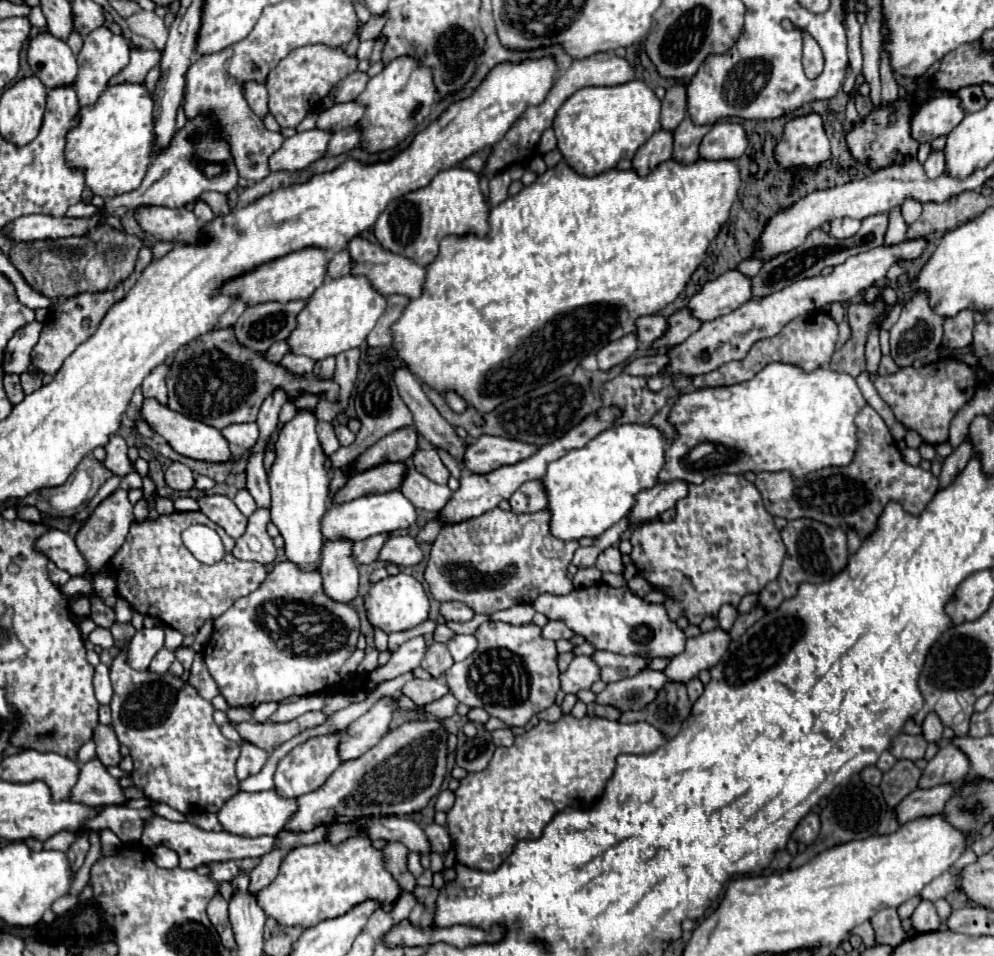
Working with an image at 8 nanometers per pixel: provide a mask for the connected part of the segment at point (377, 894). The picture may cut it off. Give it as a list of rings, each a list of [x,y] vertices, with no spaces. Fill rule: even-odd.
[[[358,832],[356,836],[350,836],[348,840],[340,842],[340,844],[312,844],[312,846],[300,846],[294,848],[280,866],[280,872],[276,876],[276,880],[268,886],[262,888],[256,898],[258,904],[262,906],[262,910],[272,916],[278,924],[282,926],[316,926],[322,920],[328,918],[338,918],[342,914],[346,914],[348,910],[352,910],[356,904],[362,904],[364,900],[376,900],[380,904],[380,908],[384,912],[392,912],[394,902],[400,898],[402,888],[398,884],[398,880],[386,870],[384,864],[384,852],[372,846],[372,840],[368,840],[368,836],[364,836],[364,832]]]

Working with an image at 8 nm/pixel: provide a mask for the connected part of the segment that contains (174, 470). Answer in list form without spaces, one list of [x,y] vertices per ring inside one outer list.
[[[172,462],[168,470],[164,472],[164,478],[166,478],[166,484],[174,490],[192,490],[194,488],[192,470],[180,462]]]

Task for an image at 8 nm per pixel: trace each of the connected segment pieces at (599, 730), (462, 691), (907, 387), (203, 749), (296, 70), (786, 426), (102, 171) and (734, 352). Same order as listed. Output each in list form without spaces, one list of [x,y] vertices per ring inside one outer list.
[[[564,714],[556,722],[540,720],[532,730],[516,736],[510,748],[496,748],[488,768],[470,772],[464,780],[460,780],[456,802],[448,810],[448,832],[458,844],[456,862],[482,872],[496,870],[512,854],[520,840],[538,840],[544,826],[558,812],[566,808],[590,808],[602,796],[608,780],[612,778],[618,754],[650,754],[664,742],[664,734],[648,722],[622,724],[600,716],[574,718],[572,714]]]
[[[492,620],[482,622],[474,632],[478,640],[476,652],[446,672],[450,692],[470,708],[484,708],[508,726],[524,726],[534,714],[550,708],[560,690],[556,644],[544,640],[540,632],[542,628],[532,622],[526,626]]]
[[[942,358],[922,368],[902,368],[892,376],[878,376],[874,386],[890,404],[896,420],[900,420],[906,428],[916,430],[924,442],[936,446],[948,440],[950,420],[954,418],[958,408],[974,396],[978,380],[970,366],[954,358]]]
[[[124,644],[114,656],[110,666],[110,680],[114,688],[114,696],[110,702],[112,710],[112,728],[120,740],[130,748],[130,756],[134,760],[134,784],[144,788],[146,796],[164,802],[178,812],[190,810],[206,810],[206,812],[220,812],[220,808],[240,792],[240,782],[234,774],[236,760],[240,756],[240,746],[222,736],[220,728],[214,722],[214,706],[210,700],[204,700],[198,690],[182,680],[180,676],[172,674],[170,670],[164,674],[152,670],[136,670],[128,664],[128,644]]]
[[[312,44],[292,50],[280,64],[268,74],[268,110],[282,128],[296,128],[302,118],[328,96],[332,86],[336,86],[344,76],[358,68],[358,56],[348,56],[344,48],[328,48],[326,44]]]
[[[772,362],[752,380],[736,386],[702,388],[682,394],[668,414],[668,420],[678,432],[678,438],[666,450],[666,464],[660,472],[658,482],[686,480],[690,484],[702,484],[706,478],[712,478],[716,474],[744,474],[748,470],[788,470],[794,478],[800,478],[826,466],[848,466],[852,462],[852,456],[856,454],[854,418],[864,406],[866,400],[852,376],[834,372],[828,366],[806,372],[800,366],[784,362]]]
[[[144,84],[110,86],[94,104],[80,108],[80,122],[68,134],[66,160],[72,168],[84,168],[86,186],[102,198],[136,190],[152,156],[154,146],[154,96]]]
[[[904,240],[896,246],[878,246],[874,250],[850,256],[844,264],[836,266],[832,274],[828,276],[814,276],[814,278],[804,278],[780,292],[772,292],[764,298],[754,298],[742,308],[720,316],[716,320],[704,322],[698,332],[688,336],[682,344],[676,344],[668,350],[670,362],[662,368],[662,376],[700,376],[708,374],[732,360],[742,360],[748,350],[752,348],[754,342],[762,338],[776,336],[788,322],[792,322],[796,316],[804,316],[808,312],[820,310],[830,302],[852,302],[864,288],[870,284],[882,280],[888,272],[888,268],[894,262],[902,260],[912,260],[918,258],[926,248],[926,240]]]

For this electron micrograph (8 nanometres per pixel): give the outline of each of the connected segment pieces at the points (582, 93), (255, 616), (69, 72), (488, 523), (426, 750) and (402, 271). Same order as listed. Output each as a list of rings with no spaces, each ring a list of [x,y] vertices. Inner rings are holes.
[[[630,80],[620,86],[580,88],[560,106],[552,128],[568,166],[582,176],[596,176],[614,168],[622,158],[632,158],[660,128],[660,100],[642,80]]]
[[[292,562],[274,564],[268,572],[264,584],[242,596],[224,612],[216,622],[210,640],[204,646],[204,662],[220,694],[230,704],[240,704],[248,710],[262,702],[280,702],[286,696],[304,696],[314,692],[328,692],[330,686],[342,686],[354,690],[362,686],[362,678],[346,680],[340,676],[342,664],[356,650],[356,640],[360,634],[360,620],[350,604],[340,604],[332,600],[322,588],[322,576],[318,570],[302,572]]]
[[[38,34],[28,48],[28,62],[46,88],[74,86],[78,78],[78,62],[66,42],[52,34]]]
[[[498,506],[482,516],[446,524],[432,544],[424,576],[432,596],[438,602],[460,600],[476,614],[494,614],[516,604],[532,604],[544,592],[569,594],[574,586],[568,567],[578,542],[556,540],[548,524],[548,510],[514,514]]]
[[[410,720],[400,724],[398,728],[390,730],[374,748],[358,756],[356,760],[346,760],[330,778],[328,782],[304,796],[298,796],[298,812],[286,824],[290,830],[312,830],[316,824],[328,822],[338,814],[356,816],[356,814],[412,814],[426,808],[430,798],[440,792],[440,786],[446,776],[446,756],[448,756],[448,730],[442,720]]]
[[[354,238],[348,244],[348,252],[352,256],[352,274],[362,274],[368,276],[368,280],[372,282],[372,286],[384,294],[384,296],[392,296],[392,294],[402,294],[408,298],[418,298],[424,292],[424,280],[426,280],[426,268],[416,264],[414,260],[408,260],[400,254],[388,252],[384,250],[380,244],[372,244],[364,238]]]

